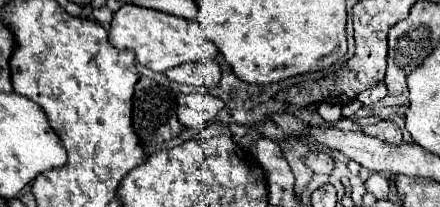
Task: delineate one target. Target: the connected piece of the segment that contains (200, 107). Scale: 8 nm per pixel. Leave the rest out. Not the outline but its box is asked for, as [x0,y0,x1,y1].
[178,94,222,128]

